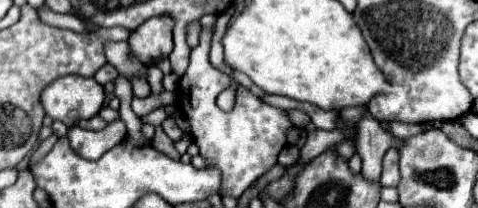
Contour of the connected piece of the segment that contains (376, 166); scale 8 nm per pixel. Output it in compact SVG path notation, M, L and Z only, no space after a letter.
M366 113L356 123L356 129L360 129L360 133L356 135L356 153L362 157L362 177L370 183L378 183L382 157L390 147L396 145L396 139L380 129L380 123L370 117L370 113Z

